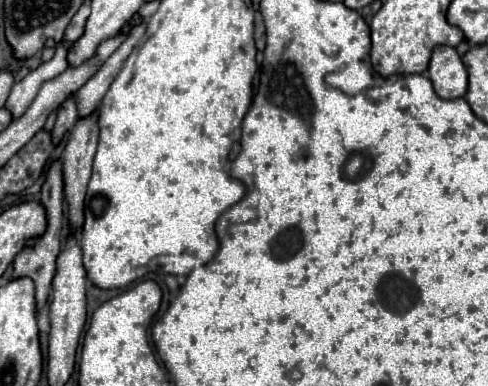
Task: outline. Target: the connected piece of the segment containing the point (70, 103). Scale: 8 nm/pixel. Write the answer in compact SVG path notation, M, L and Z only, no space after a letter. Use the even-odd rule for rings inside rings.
M70 98L66 100L60 110L58 110L58 118L56 118L56 124L54 124L54 130L52 130L52 138L54 138L54 144L60 142L62 134L66 130L70 130L74 126L74 122L78 120L78 108L76 108L76 100Z

